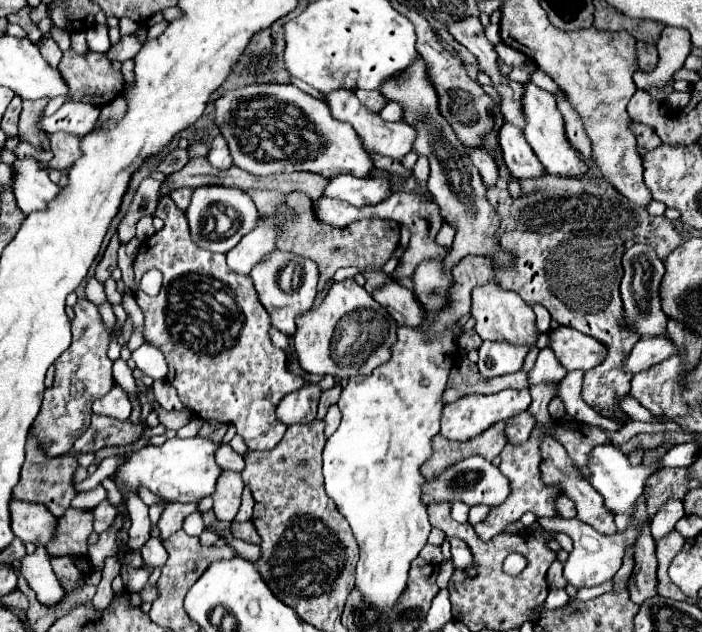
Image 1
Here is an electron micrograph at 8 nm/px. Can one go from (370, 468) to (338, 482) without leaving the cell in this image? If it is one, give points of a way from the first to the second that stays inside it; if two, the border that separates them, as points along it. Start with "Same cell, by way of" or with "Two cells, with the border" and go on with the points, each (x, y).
Same cell, by way of (346, 470)

